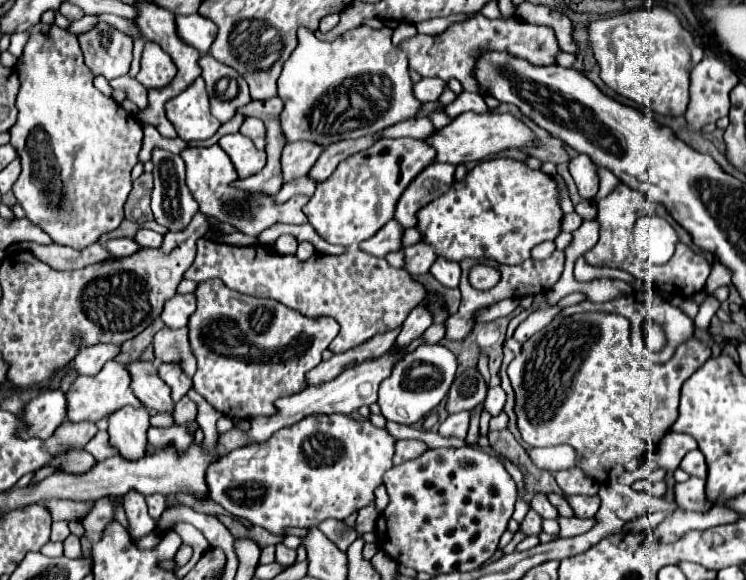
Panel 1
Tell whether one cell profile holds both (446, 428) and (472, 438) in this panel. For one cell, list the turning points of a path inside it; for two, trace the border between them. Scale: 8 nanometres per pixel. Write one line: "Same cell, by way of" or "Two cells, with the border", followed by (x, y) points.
Two cells, with the border (465, 440), (470, 426), (470, 420), (472, 416), (471, 410)

